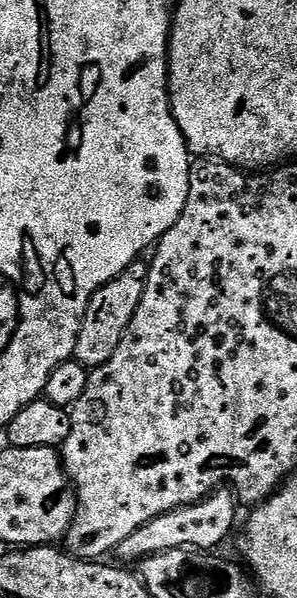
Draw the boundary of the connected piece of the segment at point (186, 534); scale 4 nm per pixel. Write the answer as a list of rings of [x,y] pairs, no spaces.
[[[229,488],[215,489],[213,493],[209,493],[204,499],[200,499],[191,505],[181,505],[179,509],[168,511],[164,515],[144,523],[144,527],[132,531],[132,535],[128,535],[128,539],[124,539],[124,543],[118,545],[117,556],[122,556],[123,559],[121,558],[121,560],[126,563],[140,563],[146,557],[151,557],[164,551],[176,551],[177,549],[217,550],[219,548],[217,545],[222,545],[229,539],[230,532],[234,529],[234,520],[238,517],[238,509],[240,510],[240,502]]]

